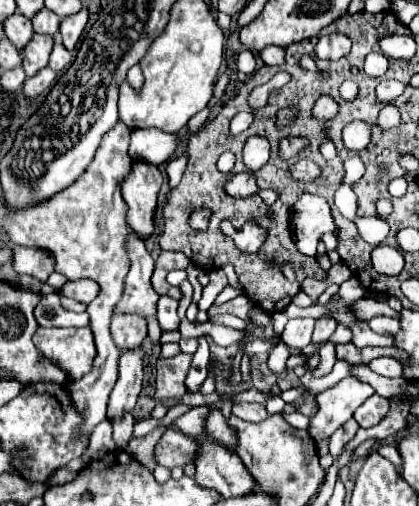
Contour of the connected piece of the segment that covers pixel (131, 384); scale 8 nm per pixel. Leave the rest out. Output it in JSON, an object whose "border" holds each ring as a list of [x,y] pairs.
{"border":[[[134,347],[120,355],[120,377],[112,389],[108,401],[108,417],[122,417],[124,411],[132,411],[142,391],[144,381],[144,351]]]}

